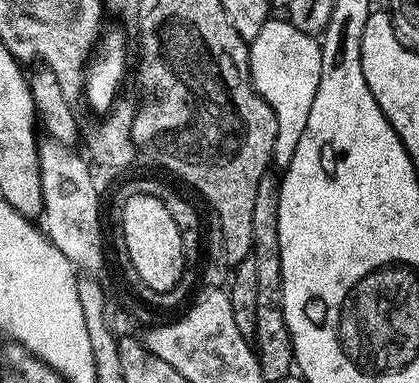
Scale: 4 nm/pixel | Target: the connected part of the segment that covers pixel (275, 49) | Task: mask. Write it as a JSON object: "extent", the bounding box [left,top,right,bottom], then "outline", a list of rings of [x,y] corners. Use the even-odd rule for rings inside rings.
{"extent":[249,18,321,169],"outline":[[[269,18],[257,34],[257,38],[249,41],[251,54],[251,85],[259,91],[259,96],[269,102],[273,114],[277,118],[277,138],[275,139],[274,167],[286,169],[293,158],[293,150],[297,150],[297,142],[301,142],[301,134],[305,134],[305,122],[309,122],[309,109],[313,106],[313,98],[317,98],[317,86],[321,82],[321,44],[312,33],[297,30],[286,18]]]}

